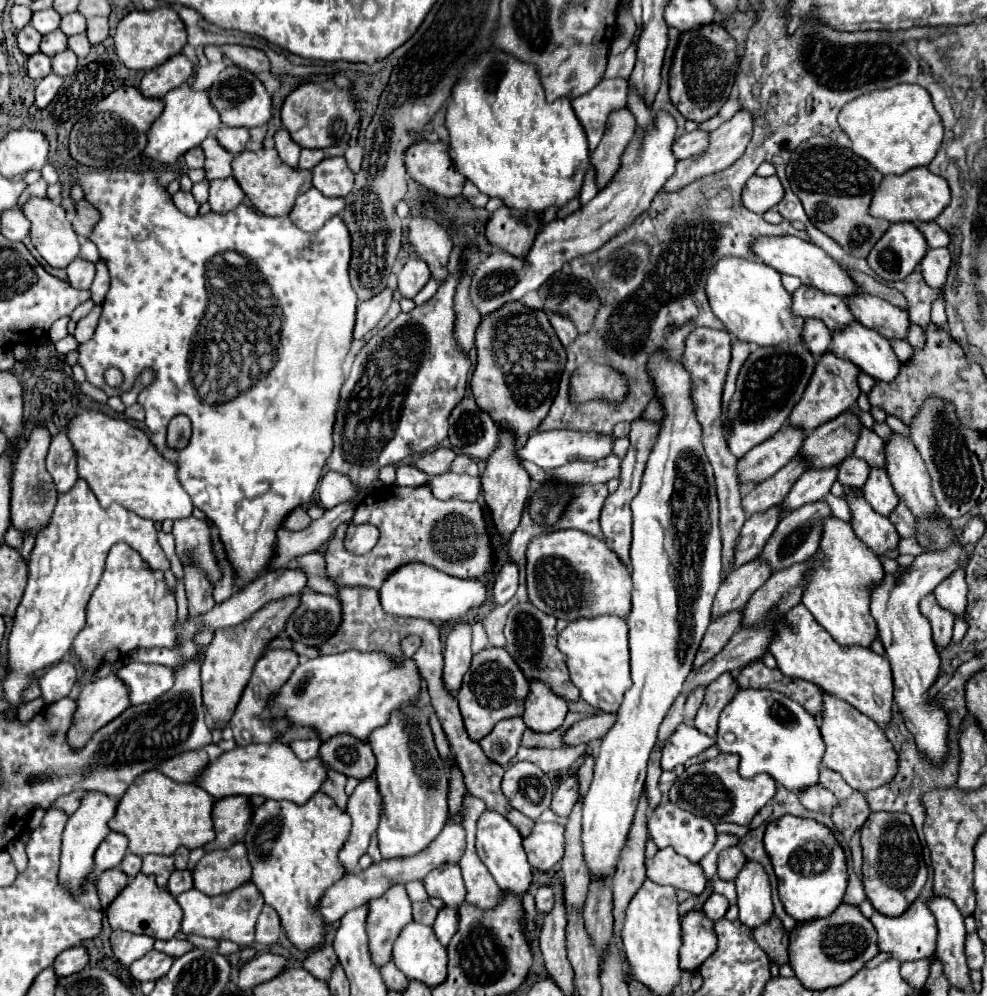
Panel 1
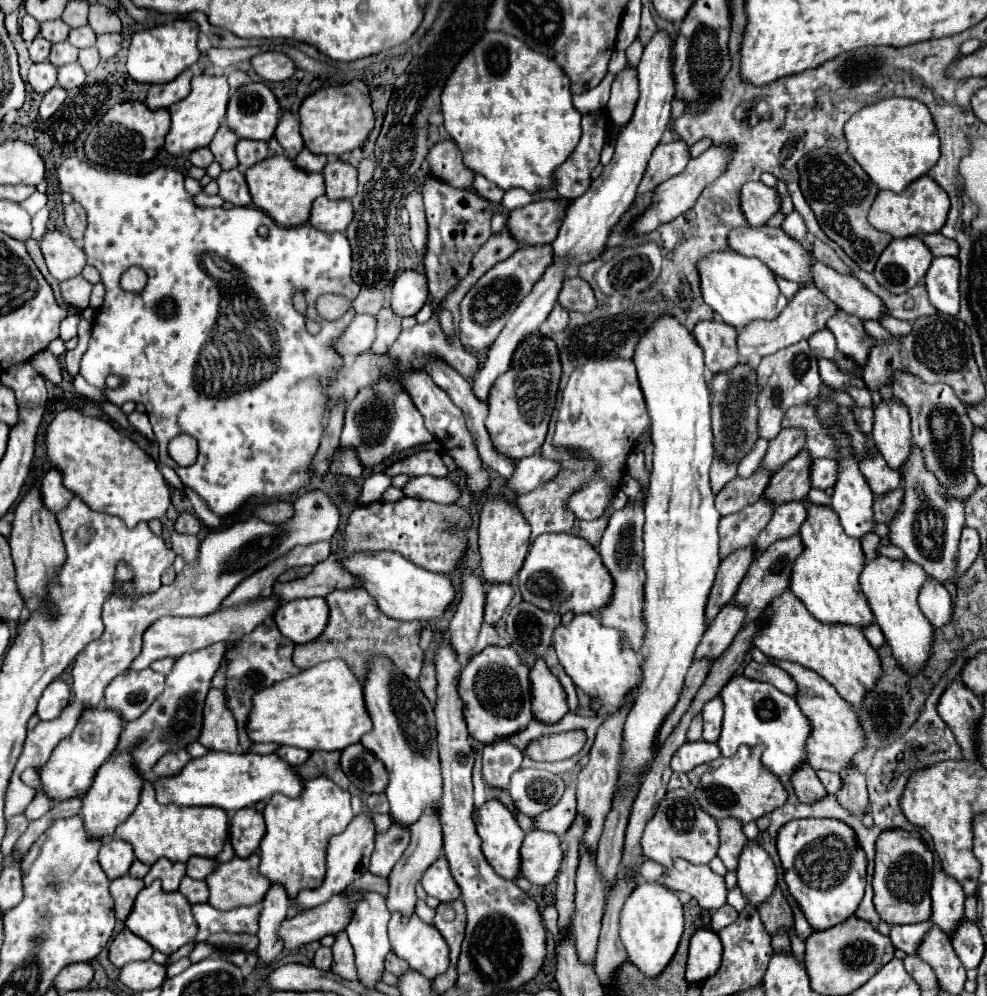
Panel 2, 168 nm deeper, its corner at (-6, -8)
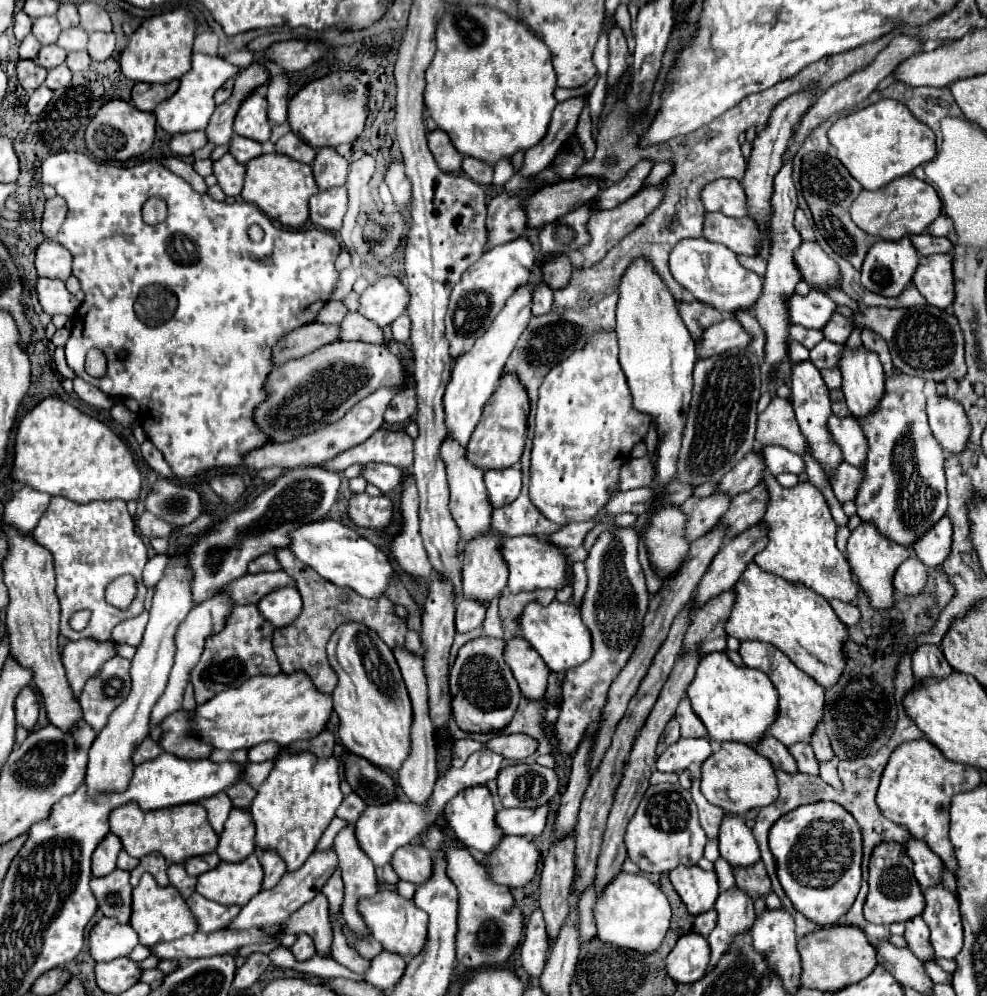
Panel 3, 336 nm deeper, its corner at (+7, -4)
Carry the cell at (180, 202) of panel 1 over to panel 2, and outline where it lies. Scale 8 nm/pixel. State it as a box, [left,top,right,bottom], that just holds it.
[194,192,224,208]

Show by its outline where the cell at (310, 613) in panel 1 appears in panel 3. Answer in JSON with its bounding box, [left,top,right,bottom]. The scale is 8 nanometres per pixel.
[257,586,301,626]

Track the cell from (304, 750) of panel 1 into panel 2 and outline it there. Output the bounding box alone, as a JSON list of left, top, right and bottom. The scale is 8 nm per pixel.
[276,746,310,766]

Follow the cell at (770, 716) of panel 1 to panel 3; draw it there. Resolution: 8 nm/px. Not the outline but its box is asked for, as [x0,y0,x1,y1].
[687,652,777,744]

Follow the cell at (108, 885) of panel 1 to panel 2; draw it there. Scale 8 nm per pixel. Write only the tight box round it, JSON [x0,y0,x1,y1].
[110,874,144,920]

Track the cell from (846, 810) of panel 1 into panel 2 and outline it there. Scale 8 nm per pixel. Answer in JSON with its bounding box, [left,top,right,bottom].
[838,768,870,816]

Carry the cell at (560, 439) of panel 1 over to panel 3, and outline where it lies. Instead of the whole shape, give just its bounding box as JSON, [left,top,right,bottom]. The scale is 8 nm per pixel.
[483,468,521,508]

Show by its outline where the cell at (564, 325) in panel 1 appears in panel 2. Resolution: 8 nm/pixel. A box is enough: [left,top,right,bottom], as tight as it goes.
[548,304,570,332]

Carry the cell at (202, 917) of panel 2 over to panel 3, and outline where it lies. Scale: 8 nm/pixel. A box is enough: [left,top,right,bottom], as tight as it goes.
[187,892,241,932]

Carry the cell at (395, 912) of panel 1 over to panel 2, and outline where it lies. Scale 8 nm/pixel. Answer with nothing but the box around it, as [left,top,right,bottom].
[386,816,442,922]

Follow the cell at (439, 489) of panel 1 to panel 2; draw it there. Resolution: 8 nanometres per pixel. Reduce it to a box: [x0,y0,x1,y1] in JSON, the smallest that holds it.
[404,478,462,504]

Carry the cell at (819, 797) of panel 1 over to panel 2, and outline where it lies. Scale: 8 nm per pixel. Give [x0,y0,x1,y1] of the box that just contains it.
[792,766,828,804]

